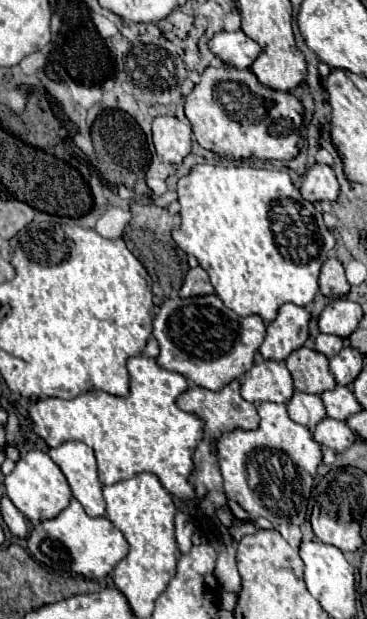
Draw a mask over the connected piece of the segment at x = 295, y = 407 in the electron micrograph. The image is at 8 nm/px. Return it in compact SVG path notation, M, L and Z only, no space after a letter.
M294 392L294 396L286 404L286 408L288 408L288 414L290 414L290 418L294 422L298 422L298 424L302 424L302 426L306 426L310 430L326 416L322 400L316 394Z

